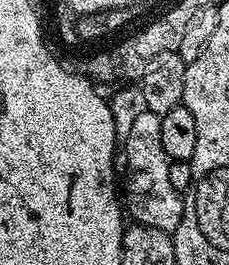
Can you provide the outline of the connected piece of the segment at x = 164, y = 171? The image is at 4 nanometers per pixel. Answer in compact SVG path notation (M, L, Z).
M145 110L130 126L127 138L122 139L121 154L127 157L127 183L122 183L125 195L125 210L136 223L149 228L174 232L181 224L184 195L173 188L169 180L171 159L161 145L161 117L152 110Z

